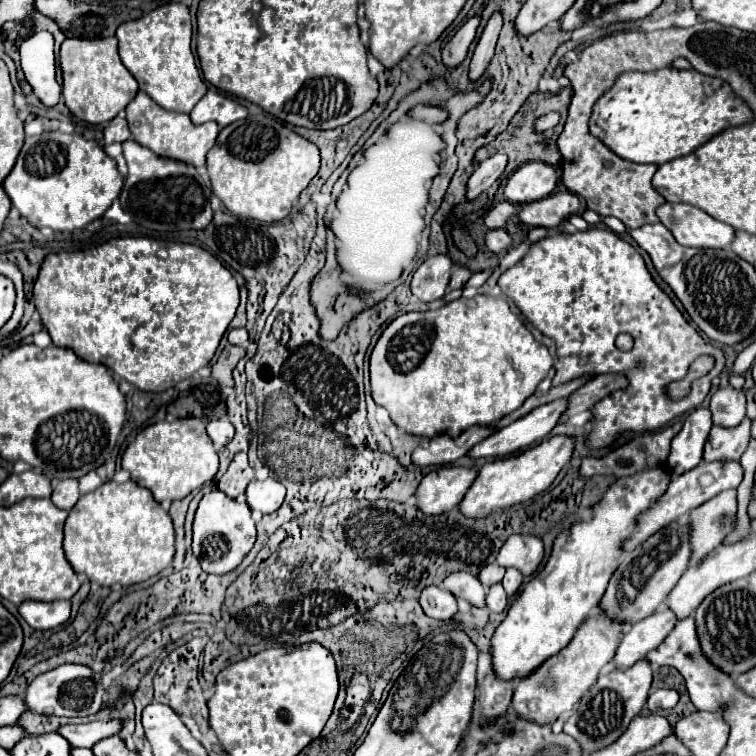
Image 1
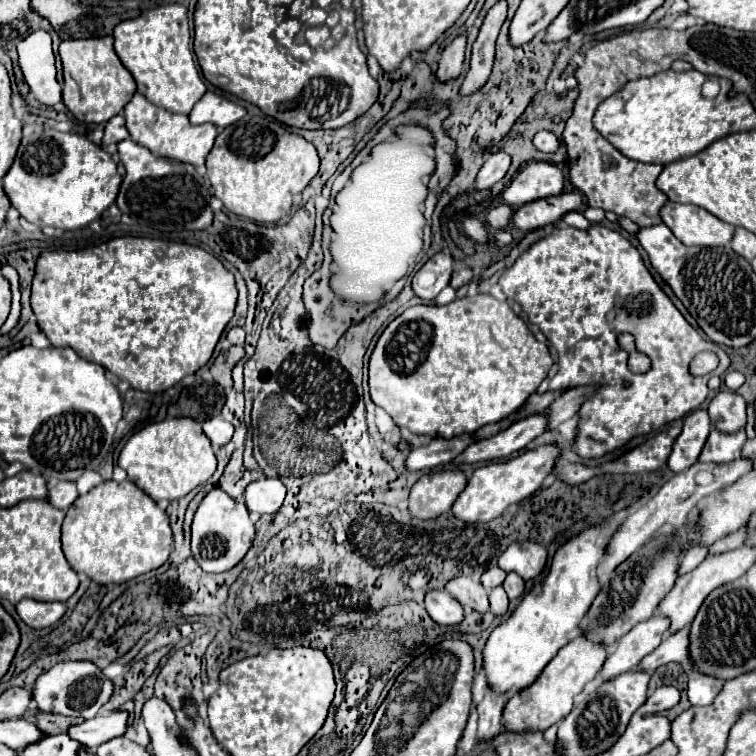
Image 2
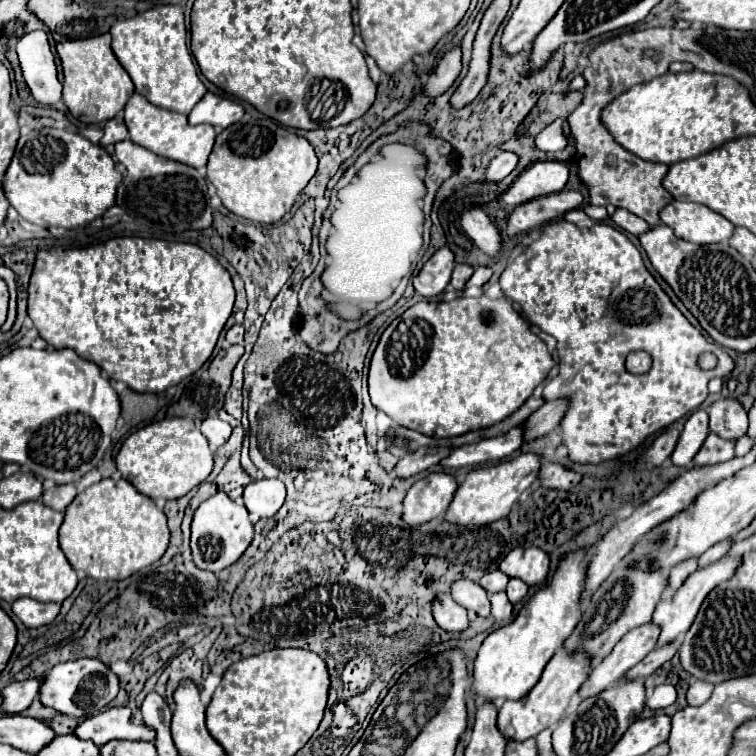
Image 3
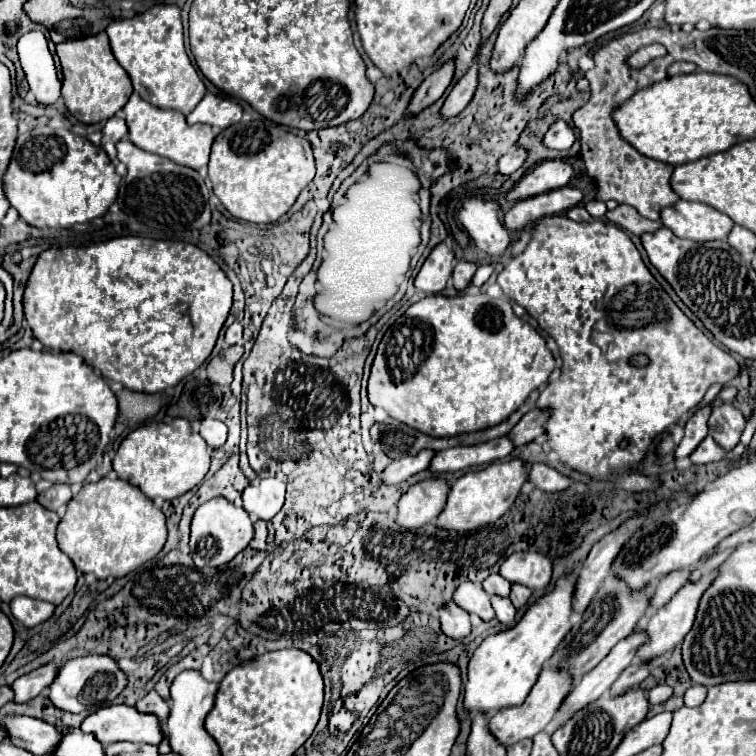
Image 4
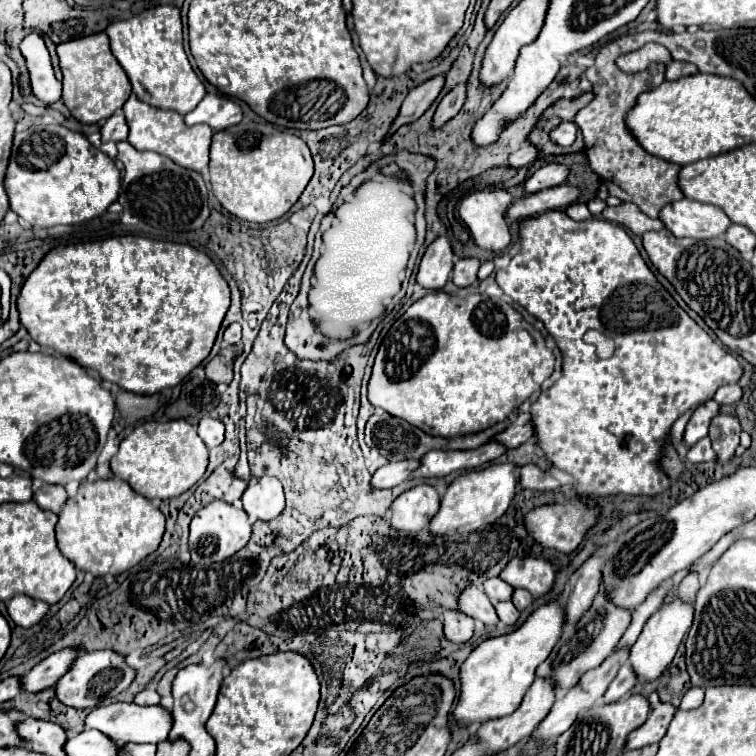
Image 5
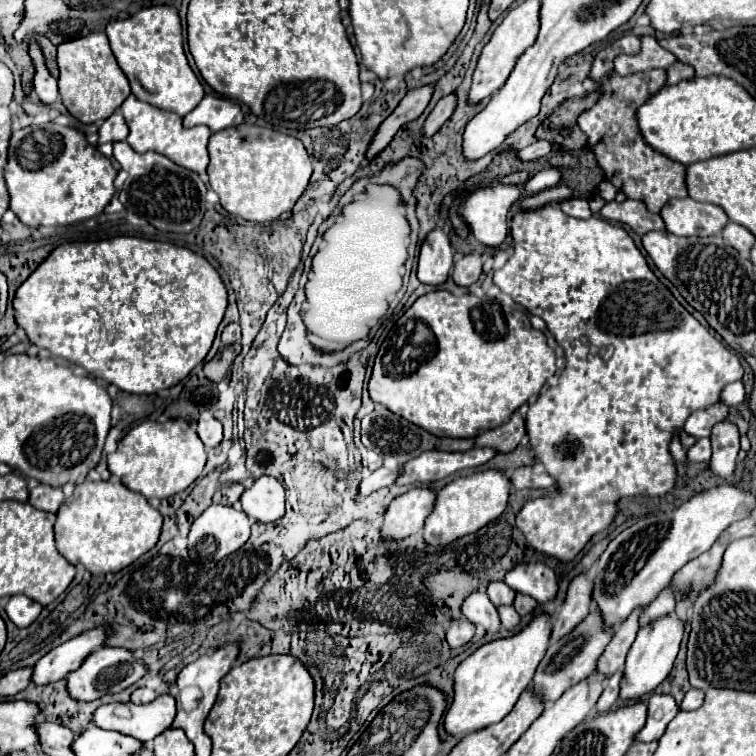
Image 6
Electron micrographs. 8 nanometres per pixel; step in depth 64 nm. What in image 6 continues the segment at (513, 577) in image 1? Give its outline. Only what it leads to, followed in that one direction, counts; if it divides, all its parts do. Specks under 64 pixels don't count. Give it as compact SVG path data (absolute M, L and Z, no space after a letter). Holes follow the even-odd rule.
M516 594L516 598L514 598L514 608L516 608L516 612L518 612L520 616L524 616L524 614L532 612L536 606L538 606L538 602L536 602L536 600L532 600L532 596Z

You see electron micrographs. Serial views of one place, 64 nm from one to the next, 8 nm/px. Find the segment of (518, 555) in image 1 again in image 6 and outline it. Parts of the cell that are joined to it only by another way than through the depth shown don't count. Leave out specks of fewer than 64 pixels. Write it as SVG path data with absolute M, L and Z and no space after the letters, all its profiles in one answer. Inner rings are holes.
M520 562L516 564L504 582L516 592L528 594L538 602L548 602L558 590L558 578L544 562Z

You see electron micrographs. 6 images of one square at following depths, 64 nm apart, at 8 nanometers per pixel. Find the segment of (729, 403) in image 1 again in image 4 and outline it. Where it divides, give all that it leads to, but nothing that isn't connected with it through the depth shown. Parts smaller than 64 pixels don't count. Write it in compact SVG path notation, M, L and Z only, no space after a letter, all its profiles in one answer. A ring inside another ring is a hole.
M732 404L714 406L710 420L708 420L708 428L710 428L712 438L722 448L728 448L728 450L732 450L738 444L738 440L744 432L744 426L746 426L744 414Z

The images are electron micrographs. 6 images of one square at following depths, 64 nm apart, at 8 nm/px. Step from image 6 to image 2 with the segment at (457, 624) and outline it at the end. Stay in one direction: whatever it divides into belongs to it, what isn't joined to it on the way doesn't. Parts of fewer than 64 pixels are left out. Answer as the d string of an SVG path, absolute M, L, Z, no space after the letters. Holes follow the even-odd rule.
M428 590L424 598L424 606L430 618L440 626L452 626L462 622L464 616L462 606L460 602L452 600L452 596L448 596L446 590Z

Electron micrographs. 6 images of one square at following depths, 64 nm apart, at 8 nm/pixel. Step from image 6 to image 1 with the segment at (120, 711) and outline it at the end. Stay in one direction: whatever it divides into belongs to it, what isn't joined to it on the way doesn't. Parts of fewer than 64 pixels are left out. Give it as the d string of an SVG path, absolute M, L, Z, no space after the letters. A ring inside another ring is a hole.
M98 720L98 722L88 722L80 726L64 726L58 730L60 736L64 736L72 746L80 748L92 748L96 742L102 738L114 736L120 732L120 722L118 720Z

